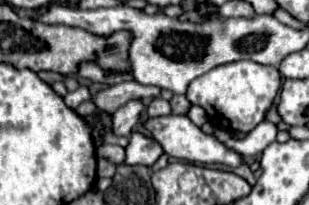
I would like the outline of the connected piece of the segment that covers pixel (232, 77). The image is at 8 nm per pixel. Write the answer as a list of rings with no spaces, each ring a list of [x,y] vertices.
[[[252,60],[230,62],[224,66],[216,66],[206,74],[198,76],[186,92],[186,98],[192,104],[198,104],[206,110],[208,120],[214,126],[234,130],[234,132],[250,132],[262,120],[266,110],[272,106],[276,94],[280,92],[280,72],[276,66],[264,66]]]

